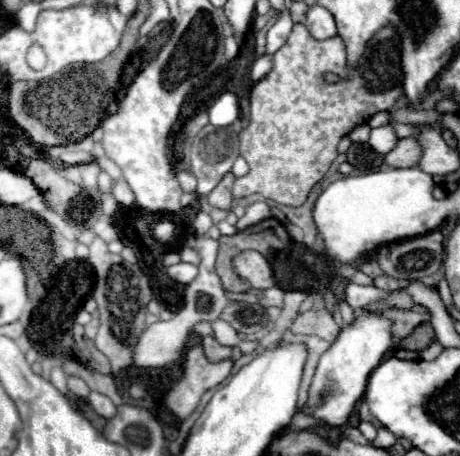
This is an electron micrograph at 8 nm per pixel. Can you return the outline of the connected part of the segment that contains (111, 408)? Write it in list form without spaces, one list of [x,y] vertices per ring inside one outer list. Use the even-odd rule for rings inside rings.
[[[90,393],[88,397],[88,403],[92,405],[92,409],[104,417],[104,419],[112,419],[116,415],[116,405],[106,397],[106,395],[100,395],[100,393]]]

